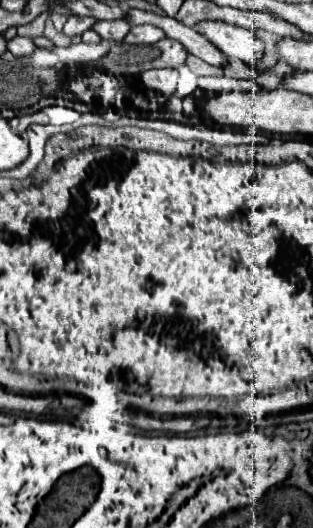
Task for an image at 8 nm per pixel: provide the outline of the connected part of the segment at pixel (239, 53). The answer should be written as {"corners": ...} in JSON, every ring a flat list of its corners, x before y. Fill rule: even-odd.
{"corners":[[204,22,200,24,202,34,216,44,226,56,234,56,238,60,244,60,246,64,254,66,254,60,258,58,256,48,264,46,264,42,248,28,226,24,226,22]]}

